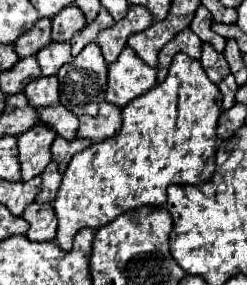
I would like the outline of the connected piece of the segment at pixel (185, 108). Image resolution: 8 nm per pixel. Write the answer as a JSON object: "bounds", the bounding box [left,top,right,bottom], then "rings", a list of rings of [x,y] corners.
{"bounds":[53,53,221,251],"rings":[[[185,53],[175,55],[167,79],[123,107],[121,131],[111,139],[93,143],[71,159],[67,171],[63,173],[61,189],[53,201],[53,209],[59,219],[55,241],[61,251],[71,251],[73,237],[79,229],[89,227],[95,231],[127,211],[139,207],[161,207],[165,203],[165,191],[169,185],[201,185],[203,181],[207,181],[207,177],[215,169],[215,129],[219,115],[221,91],[215,83],[209,81],[203,65],[197,59],[187,57]]]}

